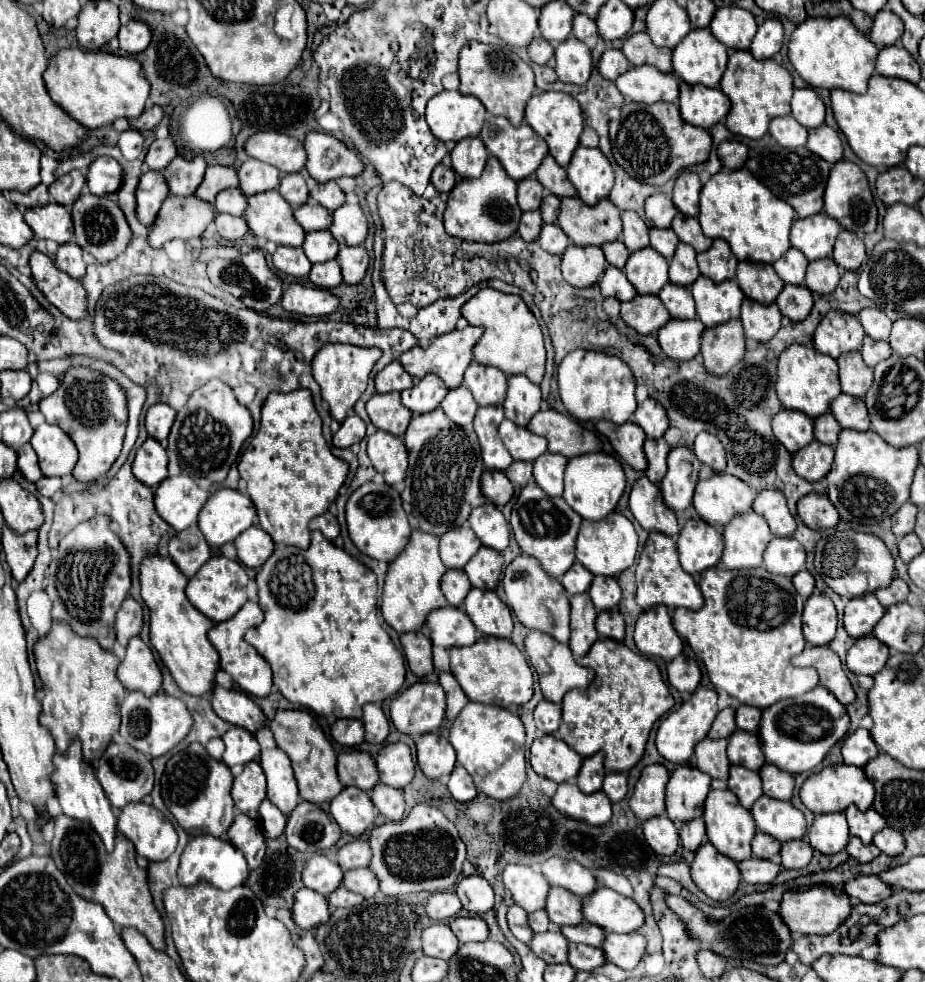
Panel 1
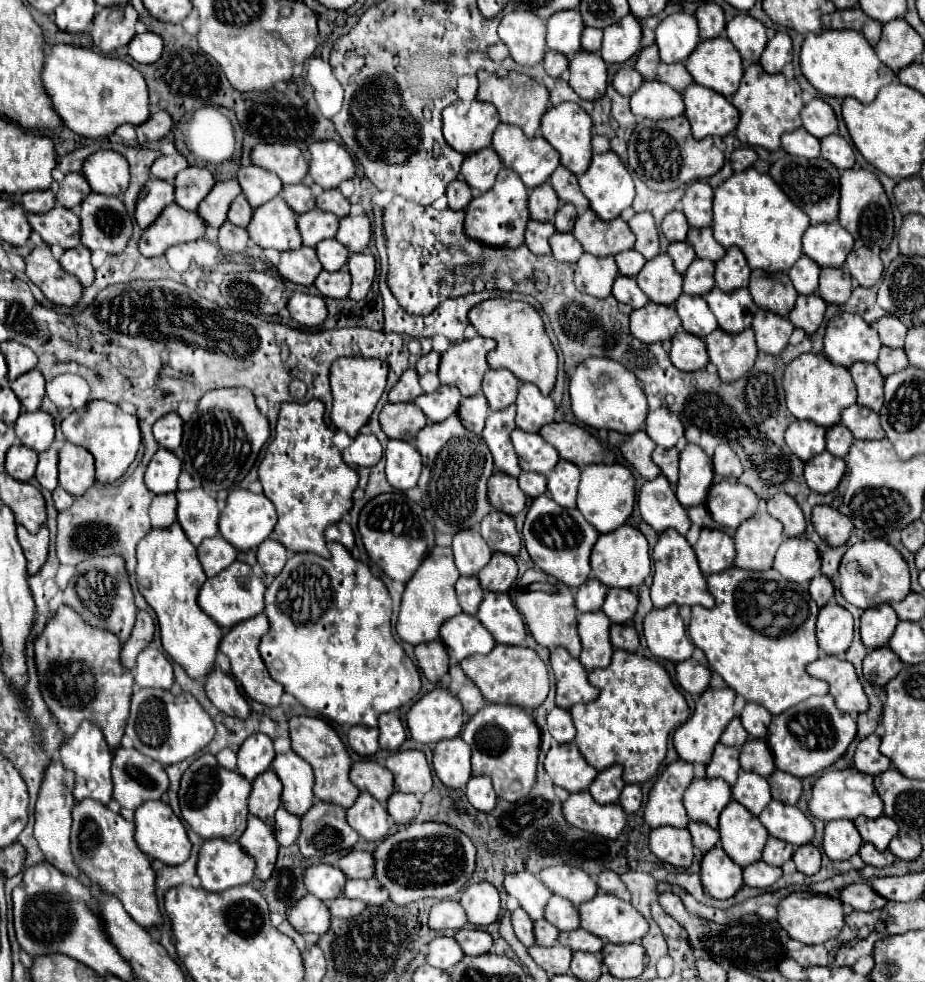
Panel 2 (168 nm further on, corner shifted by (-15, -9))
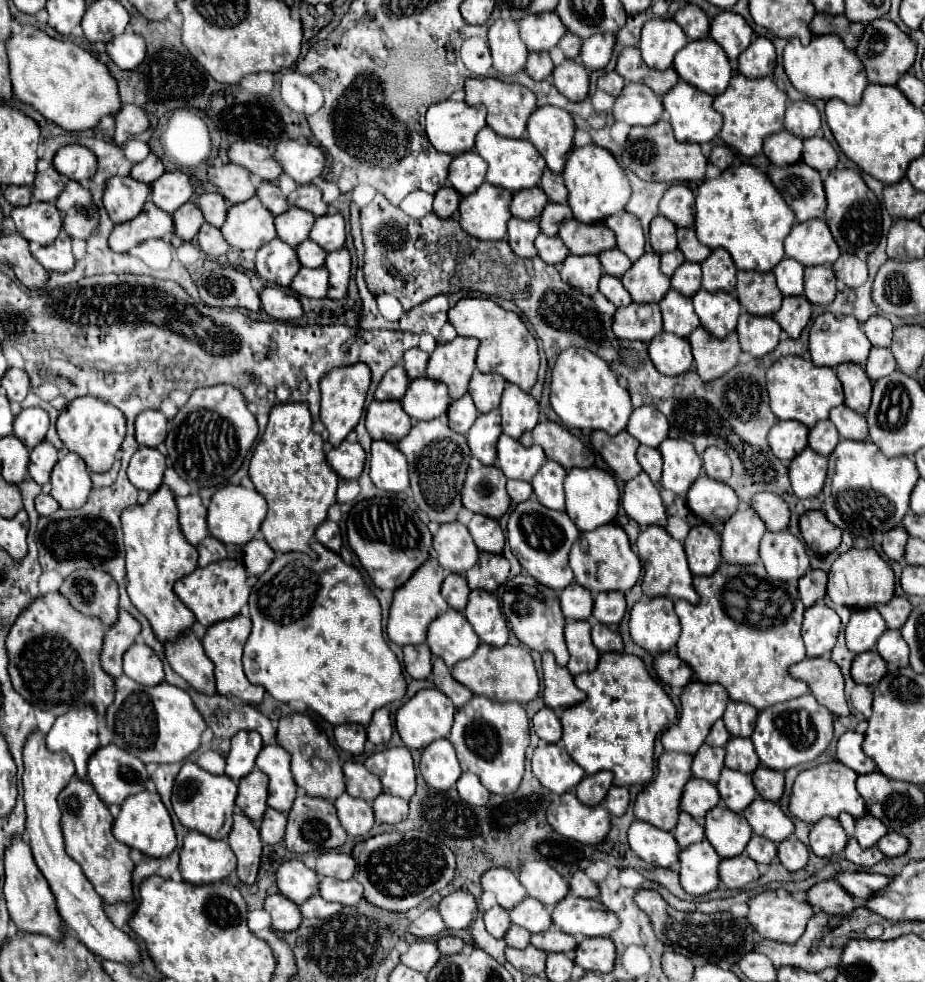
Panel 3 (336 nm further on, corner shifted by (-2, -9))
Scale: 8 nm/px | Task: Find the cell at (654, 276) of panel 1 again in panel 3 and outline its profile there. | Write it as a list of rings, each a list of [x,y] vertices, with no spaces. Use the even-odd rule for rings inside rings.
[[[646,253],[624,273],[622,285],[636,303],[660,303],[670,289],[670,279],[660,271],[660,257]]]

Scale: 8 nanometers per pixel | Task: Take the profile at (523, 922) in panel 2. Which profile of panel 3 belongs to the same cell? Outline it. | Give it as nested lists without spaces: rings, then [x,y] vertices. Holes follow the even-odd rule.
[[[494,905],[492,909],[488,909],[484,913],[484,925],[486,925],[486,931],[496,937],[496,939],[502,939],[506,929],[510,927],[510,917],[508,917],[508,911],[502,909],[500,905]]]

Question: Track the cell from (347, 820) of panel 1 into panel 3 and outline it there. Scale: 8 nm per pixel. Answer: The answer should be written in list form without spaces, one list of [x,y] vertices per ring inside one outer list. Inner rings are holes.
[[[342,793],[334,805],[338,809],[340,823],[350,837],[364,837],[372,829],[374,813],[364,799],[356,799],[348,793]]]

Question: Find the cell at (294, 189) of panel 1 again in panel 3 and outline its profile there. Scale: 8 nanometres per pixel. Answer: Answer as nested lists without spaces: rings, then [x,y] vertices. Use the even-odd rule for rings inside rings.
[[[262,181],[260,185],[258,185],[258,189],[256,189],[256,197],[262,201],[262,205],[268,209],[268,211],[272,211],[274,215],[278,215],[278,213],[284,213],[286,209],[288,209],[288,199],[282,195],[282,191],[276,187],[276,185],[272,185],[272,183],[266,183],[266,181]]]

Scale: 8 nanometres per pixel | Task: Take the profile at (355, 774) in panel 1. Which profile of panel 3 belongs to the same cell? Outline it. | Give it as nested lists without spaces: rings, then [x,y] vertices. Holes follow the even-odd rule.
[[[346,761],[344,777],[346,777],[346,793],[350,793],[352,797],[362,797],[364,801],[372,803],[382,793],[382,783],[362,763]]]

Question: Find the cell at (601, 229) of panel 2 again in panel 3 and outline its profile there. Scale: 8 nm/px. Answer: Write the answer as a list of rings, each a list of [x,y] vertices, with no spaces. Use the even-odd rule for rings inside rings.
[[[576,219],[560,225],[558,237],[570,249],[572,255],[598,255],[610,247],[616,247],[614,233],[604,225],[584,225]]]

